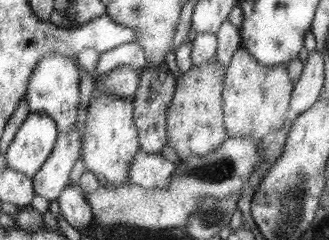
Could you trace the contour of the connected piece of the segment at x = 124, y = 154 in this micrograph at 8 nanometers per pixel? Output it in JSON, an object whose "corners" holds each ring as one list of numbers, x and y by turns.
{"corners":[[95,88,87,109,82,145,86,169,95,174,101,186,120,186,128,182,129,165,140,150,133,97,121,98,102,88]]}

